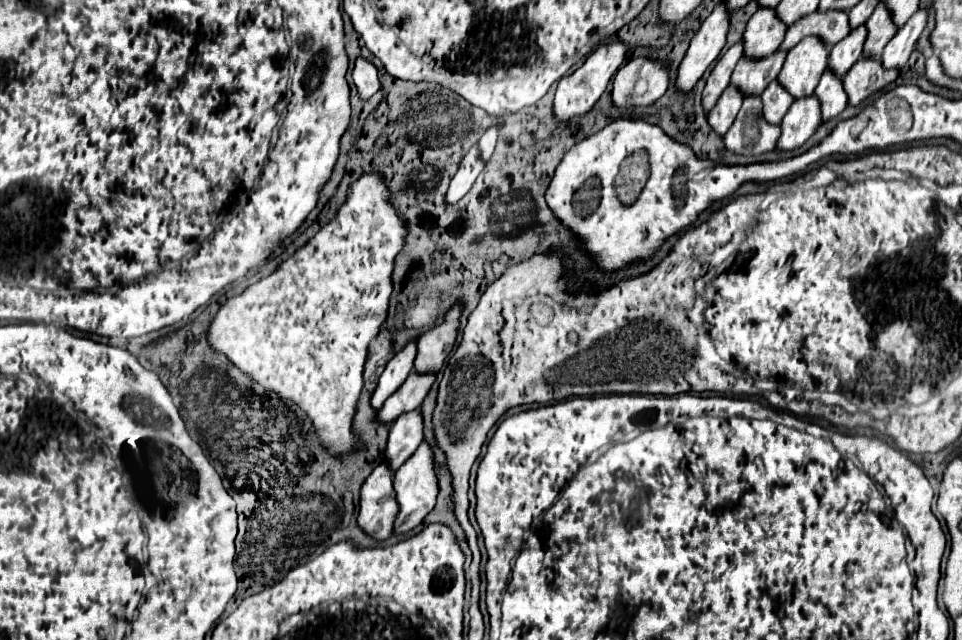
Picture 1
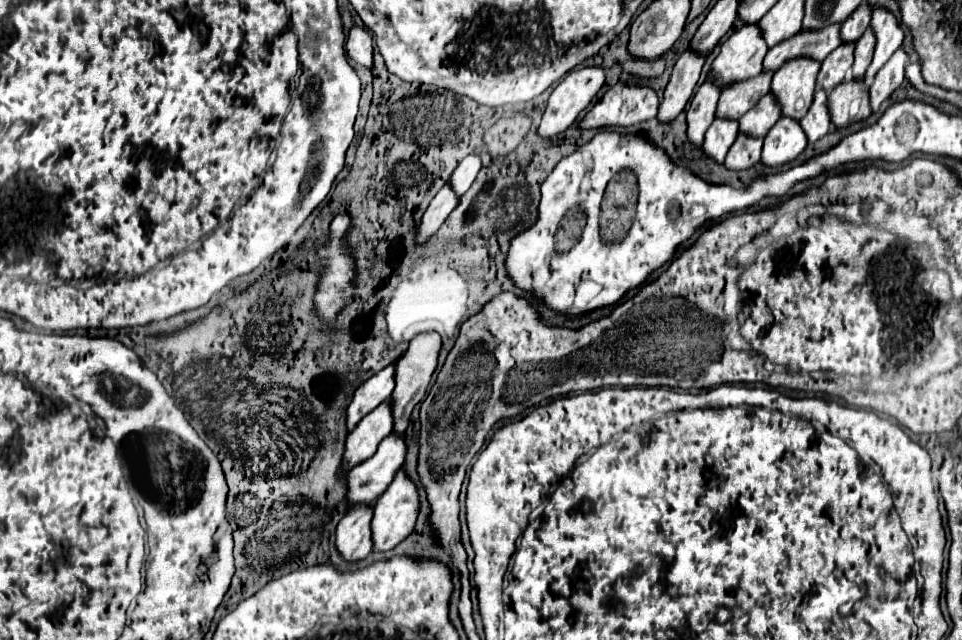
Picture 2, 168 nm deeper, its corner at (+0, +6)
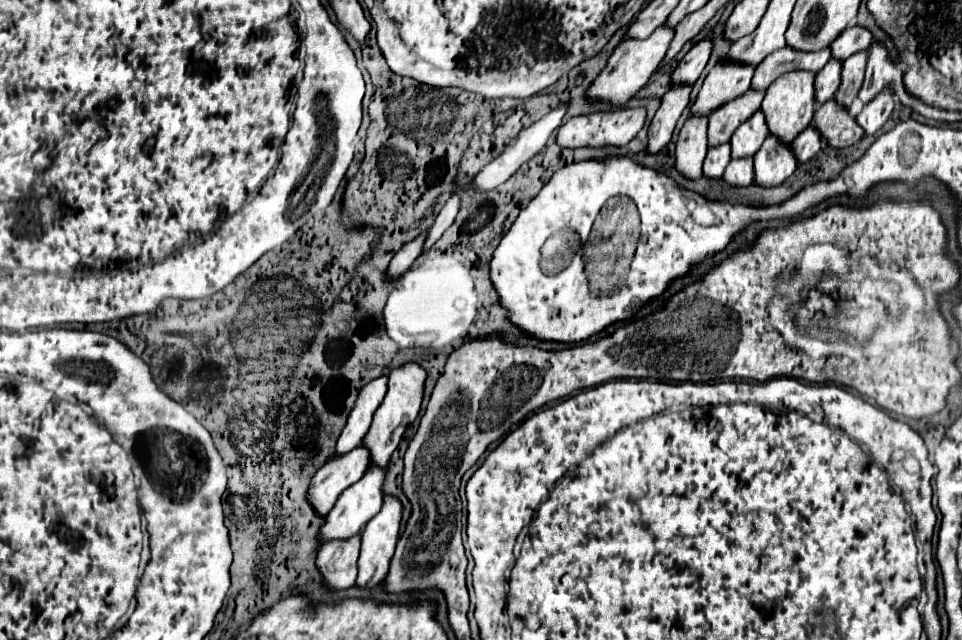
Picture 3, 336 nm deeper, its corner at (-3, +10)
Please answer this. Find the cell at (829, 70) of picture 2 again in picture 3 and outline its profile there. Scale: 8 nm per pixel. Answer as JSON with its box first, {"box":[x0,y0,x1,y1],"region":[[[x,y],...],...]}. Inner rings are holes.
{"box":[815,60,841,104],"region":[[[829,60],[827,66],[815,76],[815,102],[825,104],[833,100],[841,82],[841,62]]]}

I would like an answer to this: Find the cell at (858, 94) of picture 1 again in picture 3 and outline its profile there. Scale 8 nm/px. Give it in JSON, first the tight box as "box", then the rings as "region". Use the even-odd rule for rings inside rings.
{"box":[813,100,863,148],"region":[[[829,100],[817,108],[813,124],[817,124],[817,130],[831,148],[847,148],[863,138],[861,126],[857,126],[855,118],[851,118],[845,108],[837,106],[835,100]]]}

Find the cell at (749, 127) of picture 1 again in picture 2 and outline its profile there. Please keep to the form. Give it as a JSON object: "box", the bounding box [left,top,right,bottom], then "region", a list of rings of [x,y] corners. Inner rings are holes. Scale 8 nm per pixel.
{"box":[726,132,764,170],"region":[[[738,132],[736,142],[730,146],[730,152],[726,154],[726,168],[734,170],[744,170],[760,162],[760,152],[762,152],[762,140],[764,138],[754,138],[754,136],[742,136]]]}

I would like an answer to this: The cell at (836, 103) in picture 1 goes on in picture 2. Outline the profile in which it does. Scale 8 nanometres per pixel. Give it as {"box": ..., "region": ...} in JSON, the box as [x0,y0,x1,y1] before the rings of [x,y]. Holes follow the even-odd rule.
{"box":[800,88,830,142],"region":[[[816,88],[814,94],[814,102],[808,110],[808,114],[800,120],[808,142],[816,142],[818,138],[822,138],[824,134],[830,132],[830,112],[826,112],[826,100],[828,100],[828,92],[824,88]]]}

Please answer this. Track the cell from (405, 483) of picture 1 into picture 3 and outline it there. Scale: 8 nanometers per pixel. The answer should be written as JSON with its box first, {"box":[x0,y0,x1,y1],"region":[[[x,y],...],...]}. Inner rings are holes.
{"box":[357,496,401,588],"region":[[[385,496],[381,512],[373,516],[373,520],[361,532],[357,586],[375,588],[385,580],[399,538],[399,522],[401,502],[393,496]]]}

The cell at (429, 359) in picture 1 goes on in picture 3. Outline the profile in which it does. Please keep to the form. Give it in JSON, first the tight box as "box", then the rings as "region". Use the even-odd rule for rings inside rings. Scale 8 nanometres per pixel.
{"box":[363,364,427,468],"region":[[[405,364],[401,368],[391,370],[391,376],[387,380],[387,388],[389,390],[385,394],[385,400],[377,408],[375,418],[373,418],[373,424],[371,424],[371,430],[365,434],[365,440],[363,440],[363,446],[369,448],[369,466],[385,468],[389,464],[389,458],[391,458],[393,450],[399,446],[405,428],[419,414],[421,400],[423,400],[425,378],[427,378],[427,372],[421,366],[417,366],[417,364]]]}

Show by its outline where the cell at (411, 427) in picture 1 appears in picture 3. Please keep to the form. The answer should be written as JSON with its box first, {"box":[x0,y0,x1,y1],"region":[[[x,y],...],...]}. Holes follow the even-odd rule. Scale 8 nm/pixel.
{"box":[319,468,385,544],"region":[[[369,468],[357,484],[349,486],[339,496],[335,508],[327,514],[325,524],[321,526],[319,544],[325,544],[329,540],[347,540],[347,538],[353,538],[353,536],[363,532],[365,524],[381,510],[381,504],[383,504],[383,478],[385,478],[383,468]]]}

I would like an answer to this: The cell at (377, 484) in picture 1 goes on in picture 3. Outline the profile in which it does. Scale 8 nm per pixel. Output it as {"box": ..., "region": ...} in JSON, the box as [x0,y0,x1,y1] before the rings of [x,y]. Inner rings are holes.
{"box":[317,536,359,590],"region":[[[353,536],[349,540],[331,540],[323,544],[317,554],[317,568],[325,586],[329,586],[331,590],[347,590],[355,584],[359,546],[359,536]]]}

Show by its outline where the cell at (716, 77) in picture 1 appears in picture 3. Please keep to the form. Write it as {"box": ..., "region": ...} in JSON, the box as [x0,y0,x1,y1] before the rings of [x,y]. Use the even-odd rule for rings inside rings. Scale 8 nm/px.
{"box":[675,118,707,178],"region":[[[689,118],[679,132],[675,148],[675,168],[685,178],[701,178],[703,158],[707,154],[707,120]]]}

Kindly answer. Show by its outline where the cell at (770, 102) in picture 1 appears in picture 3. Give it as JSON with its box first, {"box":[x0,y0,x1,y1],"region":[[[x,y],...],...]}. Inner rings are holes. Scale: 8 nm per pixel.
{"box":[731,112,769,158],"region":[[[755,112],[755,116],[749,118],[745,124],[741,124],[731,136],[731,158],[755,156],[765,136],[769,136],[765,116],[761,112]]]}

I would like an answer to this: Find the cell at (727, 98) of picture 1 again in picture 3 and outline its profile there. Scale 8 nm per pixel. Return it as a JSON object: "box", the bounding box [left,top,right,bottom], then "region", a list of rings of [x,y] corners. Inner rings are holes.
{"box":[703,144,731,180],"region":[[[721,144],[717,148],[709,148],[705,164],[703,164],[703,176],[711,178],[711,180],[719,180],[731,160],[731,148],[729,144]]]}

